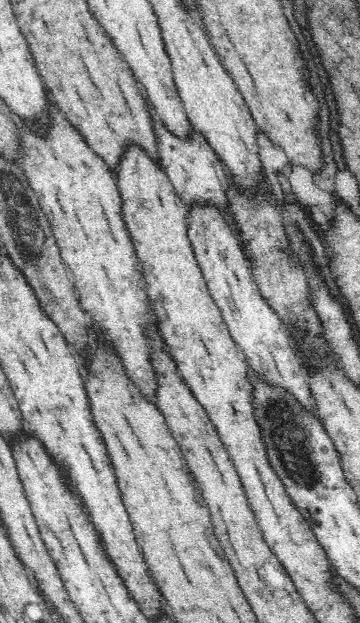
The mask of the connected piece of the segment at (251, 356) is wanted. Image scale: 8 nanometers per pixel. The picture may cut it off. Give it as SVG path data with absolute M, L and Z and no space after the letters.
M193 204L193 206L189 206L187 217L188 237L190 238L196 261L202 270L212 299L221 311L223 320L228 326L234 343L241 349L248 368L256 374L256 378L260 378L266 384L271 384L271 387L281 387L281 389L290 392L292 398L296 398L304 410L315 412L315 399L311 396L309 375L307 375L307 371L301 364L299 354L292 346L292 340L289 332L287 332L285 323L281 321L279 315L275 313L271 305L263 298L258 284L254 281L249 262L247 262L243 252L243 247L237 235L232 231L231 225L226 222L218 208L212 206L212 204Z

